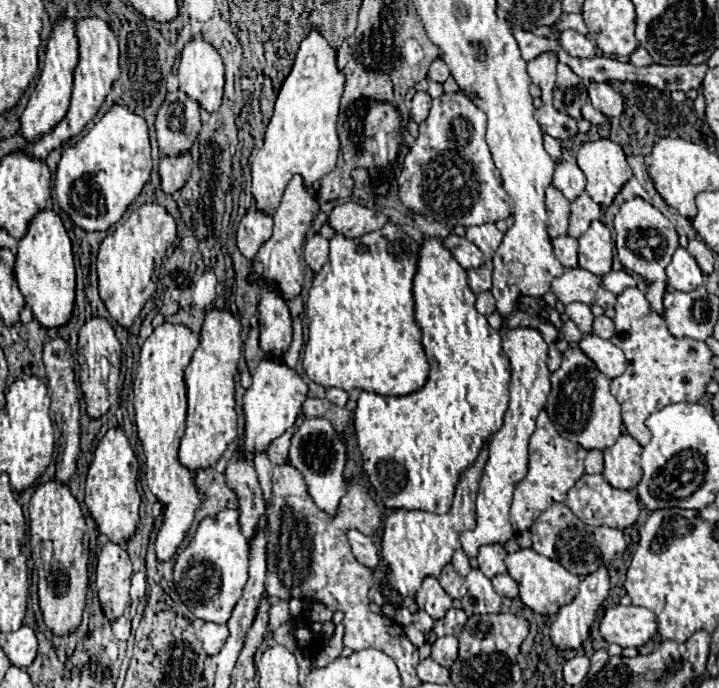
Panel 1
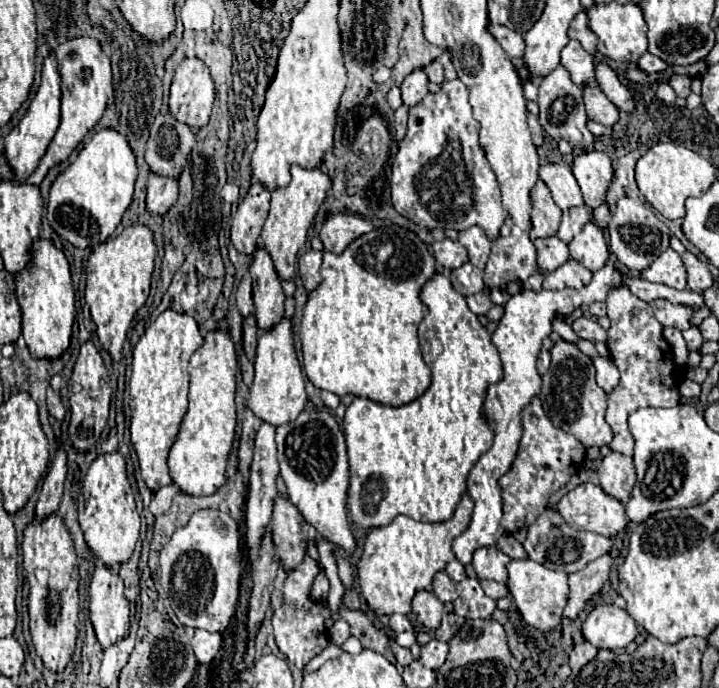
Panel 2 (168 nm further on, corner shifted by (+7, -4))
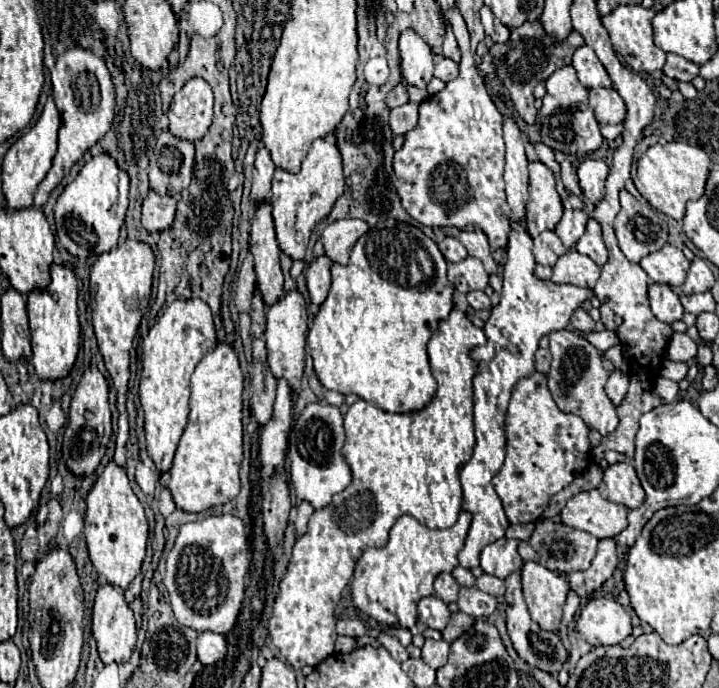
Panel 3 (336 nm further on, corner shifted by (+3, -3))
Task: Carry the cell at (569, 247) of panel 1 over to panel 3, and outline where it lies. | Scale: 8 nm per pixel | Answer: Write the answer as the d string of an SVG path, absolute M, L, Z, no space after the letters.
M541 232L535 238L535 246L533 246L533 254L537 264L543 266L555 266L555 262L567 252L567 248L563 246L563 242L559 240L559 236L555 232Z

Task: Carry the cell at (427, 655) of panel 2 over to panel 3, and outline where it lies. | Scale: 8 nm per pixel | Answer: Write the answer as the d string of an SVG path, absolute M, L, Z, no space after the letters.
M427 638L423 644L423 660L431 666L431 668L441 668L443 664L447 664L447 656L449 656L449 644L445 640L431 640Z

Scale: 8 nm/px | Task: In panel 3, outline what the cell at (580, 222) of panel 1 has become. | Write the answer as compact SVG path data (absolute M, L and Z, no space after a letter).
M565 210L561 222L555 228L555 232L563 240L565 248L571 248L577 244L577 240L585 232L587 220L589 220L589 214L585 210Z

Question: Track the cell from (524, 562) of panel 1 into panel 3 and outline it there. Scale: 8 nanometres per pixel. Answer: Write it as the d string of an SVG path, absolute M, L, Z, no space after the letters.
M525 562L521 568L521 584L531 618L541 630L555 632L561 624L565 598L571 590L567 576L551 572L539 562Z

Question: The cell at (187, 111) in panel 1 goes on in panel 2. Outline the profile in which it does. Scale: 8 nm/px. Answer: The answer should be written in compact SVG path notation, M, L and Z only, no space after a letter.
M159 113L151 127L145 161L151 173L179 179L187 157L195 145L193 131L171 113Z

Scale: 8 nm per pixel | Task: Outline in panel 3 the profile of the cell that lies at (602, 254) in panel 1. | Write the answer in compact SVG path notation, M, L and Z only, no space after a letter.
M589 218L585 234L575 244L575 250L579 254L589 256L597 266L603 266L607 262L607 248L605 248L605 242L601 238L601 226L597 220Z

